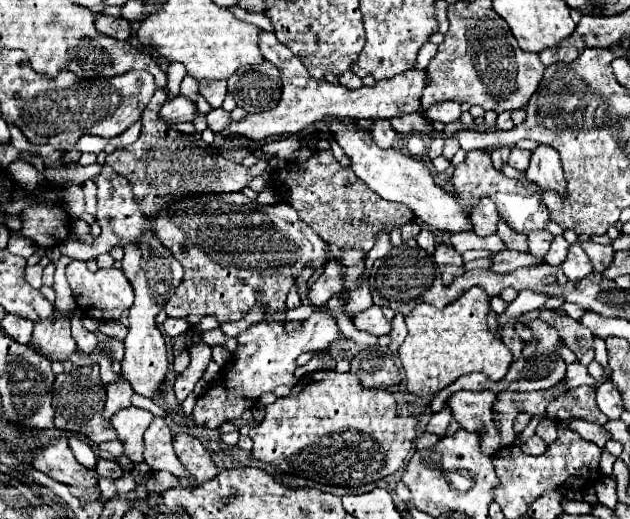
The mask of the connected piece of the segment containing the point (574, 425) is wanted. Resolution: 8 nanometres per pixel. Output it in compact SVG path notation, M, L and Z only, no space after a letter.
M568 419L568 421L566 421L566 427L572 429L572 431L576 431L582 439L596 443L598 447L604 447L604 443L610 439L610 435L602 429L602 425L588 423L588 421L584 421L584 419Z

